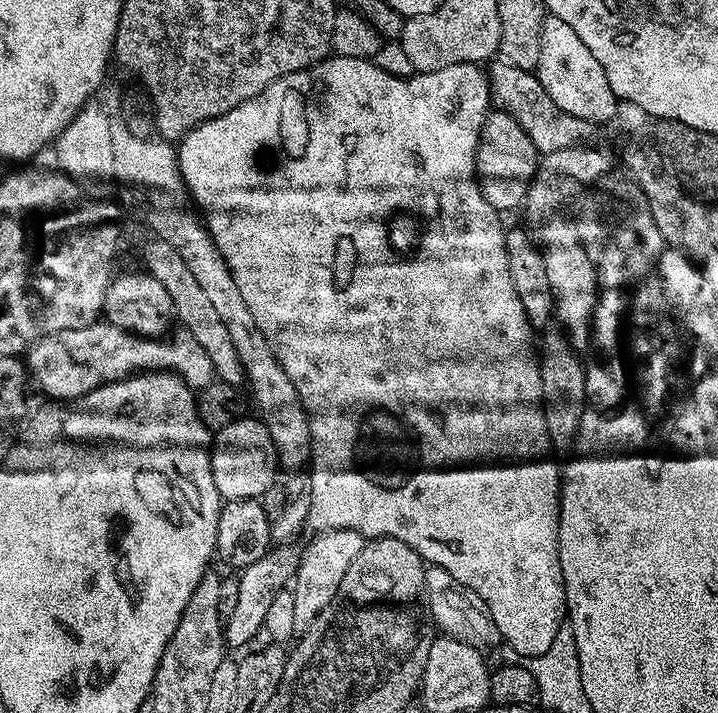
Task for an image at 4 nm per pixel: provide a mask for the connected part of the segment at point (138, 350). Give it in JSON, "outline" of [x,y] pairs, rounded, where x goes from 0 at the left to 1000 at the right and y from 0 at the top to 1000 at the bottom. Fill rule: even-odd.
{"outline":[[[149,452],[114,457],[109,463],[84,463],[39,489],[39,526],[49,543],[52,539],[64,554],[72,555],[67,558],[78,564],[110,562],[145,539],[164,537],[178,527],[202,522],[240,522],[270,547],[292,541],[302,532],[298,508],[292,508],[287,491],[276,485],[276,478],[263,466],[245,464],[233,474],[188,471],[185,466]]]}

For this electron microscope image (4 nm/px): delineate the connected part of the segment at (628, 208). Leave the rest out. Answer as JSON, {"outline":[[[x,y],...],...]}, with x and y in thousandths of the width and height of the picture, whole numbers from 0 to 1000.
{"outline":[[[847,244],[840,248],[841,265],[837,269],[825,269],[819,276],[815,273],[806,282],[806,286],[809,285],[808,299],[801,299],[799,307],[805,317],[805,328],[811,334],[811,345],[830,380],[831,394],[843,405],[862,404],[869,407],[873,405],[873,398],[876,401],[890,398],[898,387],[912,377],[919,358],[928,352],[928,344],[916,317],[911,317],[911,300],[905,300],[903,279],[900,272],[894,272],[891,259],[879,250],[862,252],[861,248],[852,245]]]}

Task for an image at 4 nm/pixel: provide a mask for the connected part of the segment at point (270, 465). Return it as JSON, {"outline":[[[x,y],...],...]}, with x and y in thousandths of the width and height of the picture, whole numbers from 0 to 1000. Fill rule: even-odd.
{"outline":[[[343,581],[331,592],[320,592],[320,597],[305,602],[292,633],[298,682],[304,682],[308,703],[355,701],[386,677],[384,627],[376,614],[376,603],[370,603],[368,593],[355,582]]]}

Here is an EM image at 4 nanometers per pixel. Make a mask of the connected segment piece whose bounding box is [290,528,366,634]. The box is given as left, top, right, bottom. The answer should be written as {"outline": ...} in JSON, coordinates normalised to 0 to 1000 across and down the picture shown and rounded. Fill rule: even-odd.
{"outline":[[[478,741],[464,746],[447,746],[429,763],[425,774],[415,780],[412,805],[404,819],[404,829],[409,839],[409,884],[422,889],[426,882],[454,856],[454,850],[471,833],[471,822],[476,822],[476,811],[482,811],[482,799],[487,799],[487,788],[504,777],[510,757],[496,746]]]}

